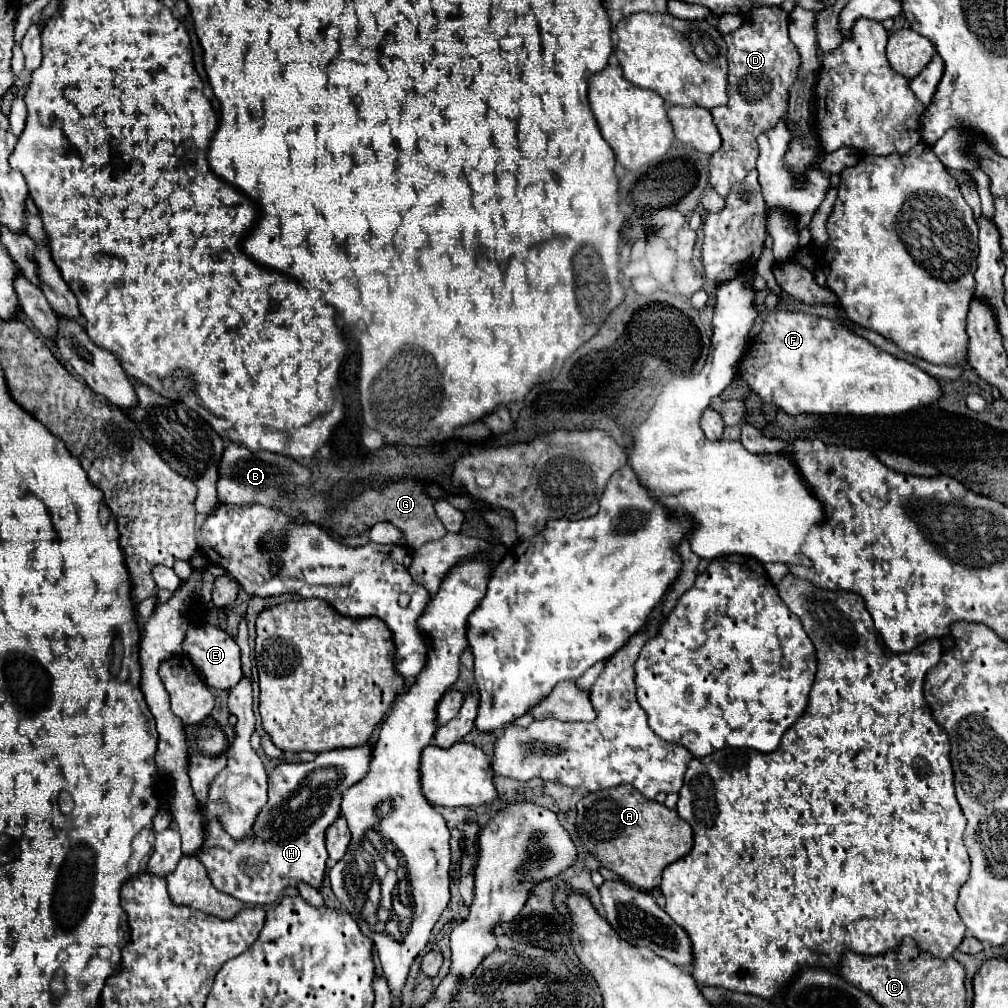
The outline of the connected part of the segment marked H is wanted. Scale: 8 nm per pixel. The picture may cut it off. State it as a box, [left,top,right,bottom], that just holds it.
[196,743,374,903]

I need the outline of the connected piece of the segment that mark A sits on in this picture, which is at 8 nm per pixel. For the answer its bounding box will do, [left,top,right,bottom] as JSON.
[576,785,692,889]

